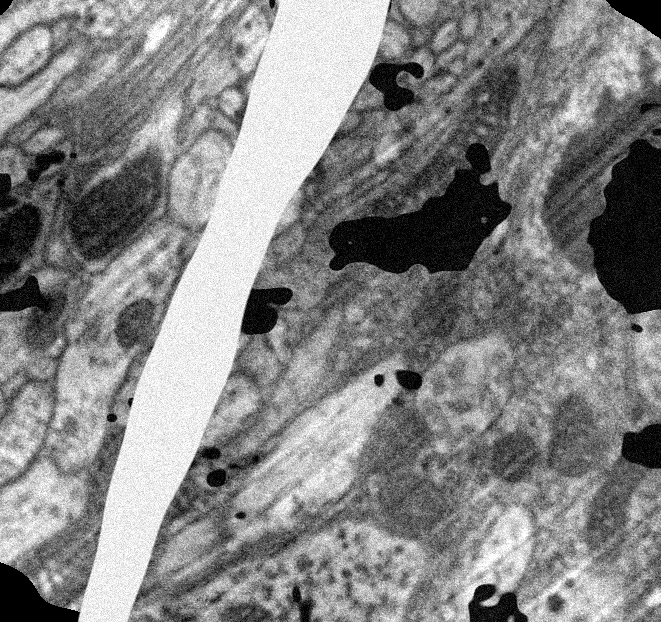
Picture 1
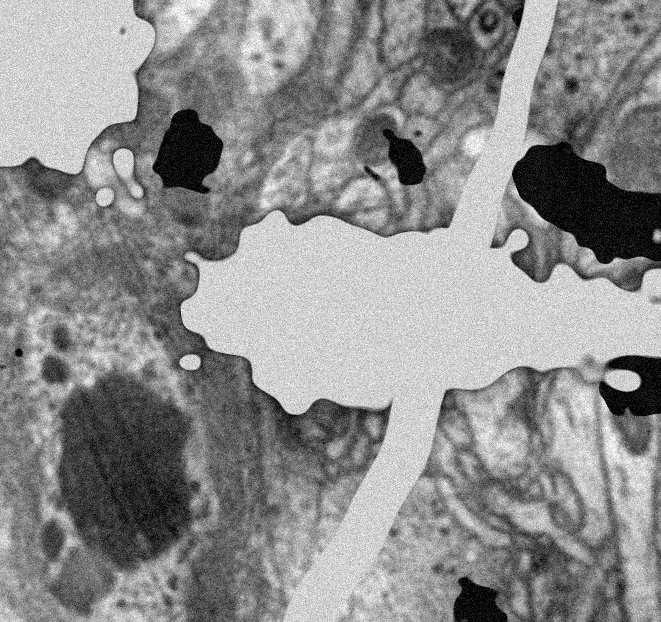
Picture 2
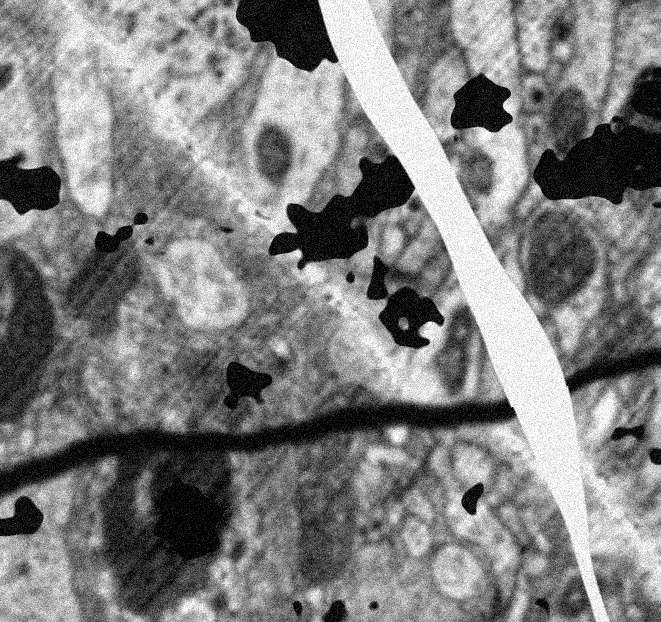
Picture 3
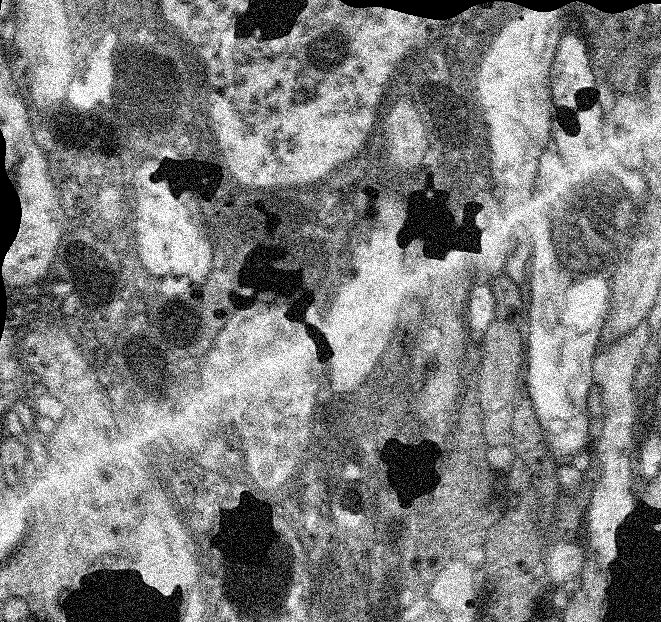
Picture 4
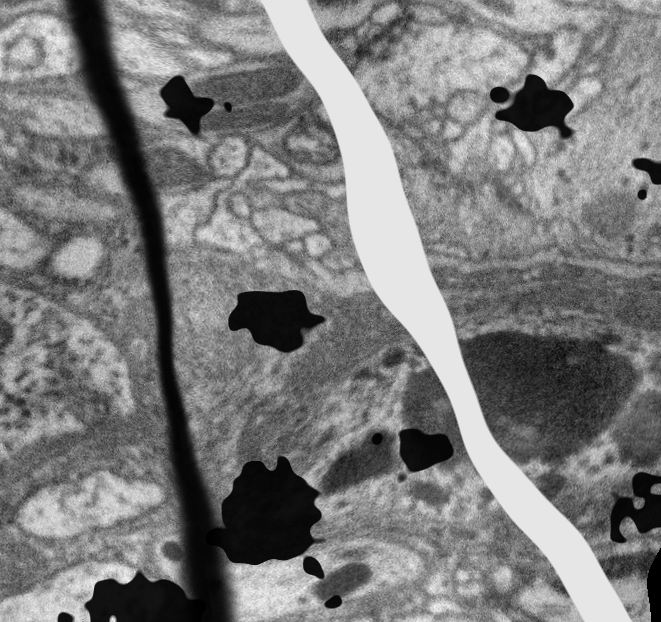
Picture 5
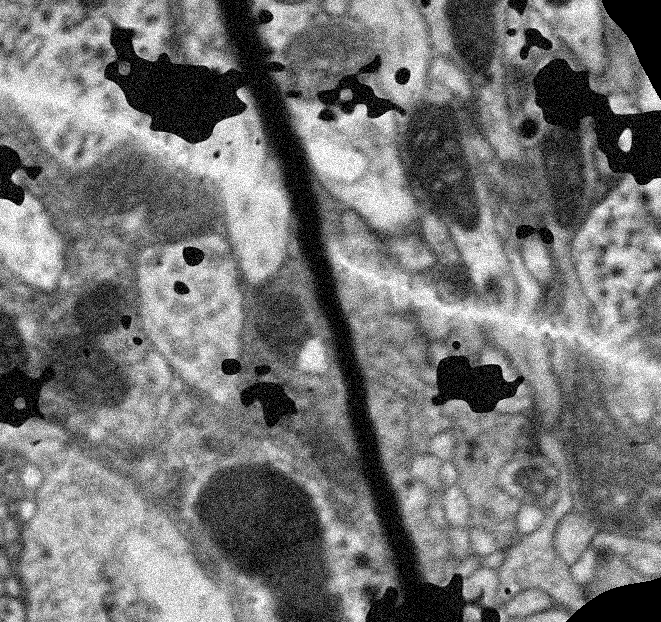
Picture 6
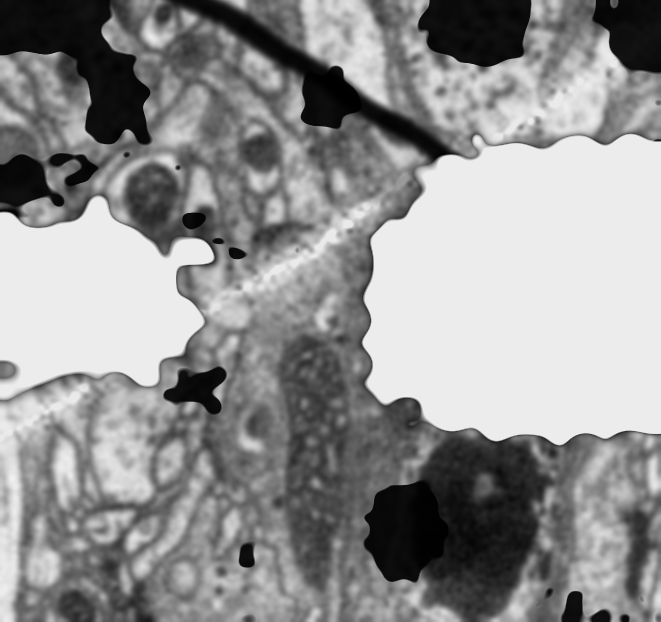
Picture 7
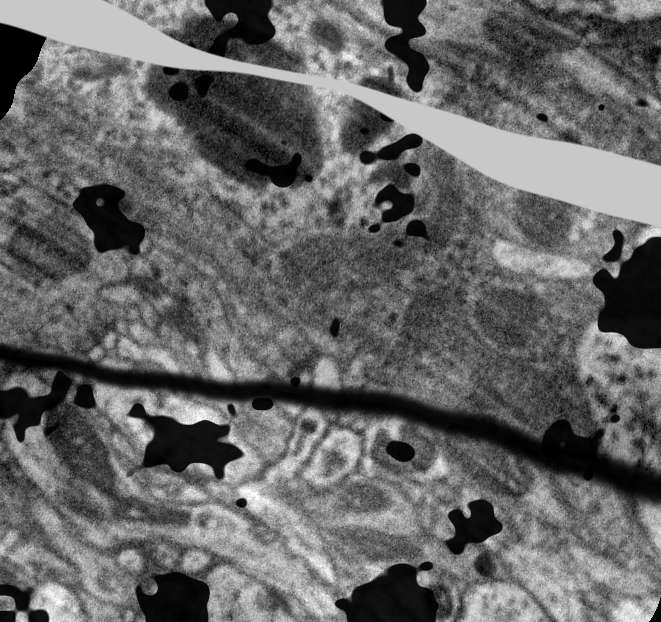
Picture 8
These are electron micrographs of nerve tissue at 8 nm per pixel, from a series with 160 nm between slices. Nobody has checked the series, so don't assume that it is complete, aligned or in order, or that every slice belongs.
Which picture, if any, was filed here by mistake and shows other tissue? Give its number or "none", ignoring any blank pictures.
none

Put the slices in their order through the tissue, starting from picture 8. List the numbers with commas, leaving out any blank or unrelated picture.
8, 5, 2, 7, 3, 1, 6, 4

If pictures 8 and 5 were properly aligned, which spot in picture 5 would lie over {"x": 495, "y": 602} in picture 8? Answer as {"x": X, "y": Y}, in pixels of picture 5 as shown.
{"x": 57, "y": 55}

